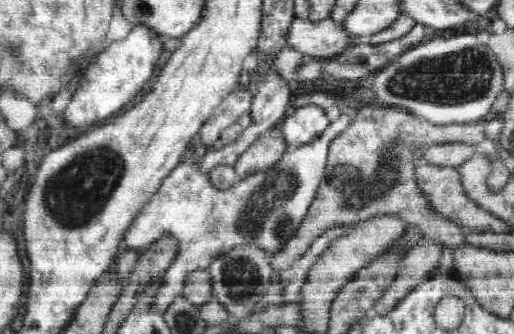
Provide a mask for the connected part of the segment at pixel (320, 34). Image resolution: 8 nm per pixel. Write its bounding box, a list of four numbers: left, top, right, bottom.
[286,16,364,59]

